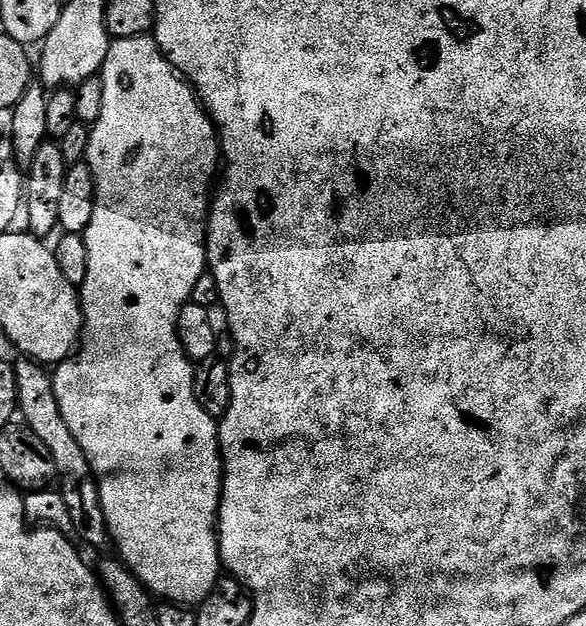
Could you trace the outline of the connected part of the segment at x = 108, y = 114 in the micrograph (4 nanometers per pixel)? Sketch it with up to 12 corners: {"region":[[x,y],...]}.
{"region":[[114,40],[87,158],[85,327],[52,374],[116,556],[223,577],[219,425],[177,320],[219,129]]}

